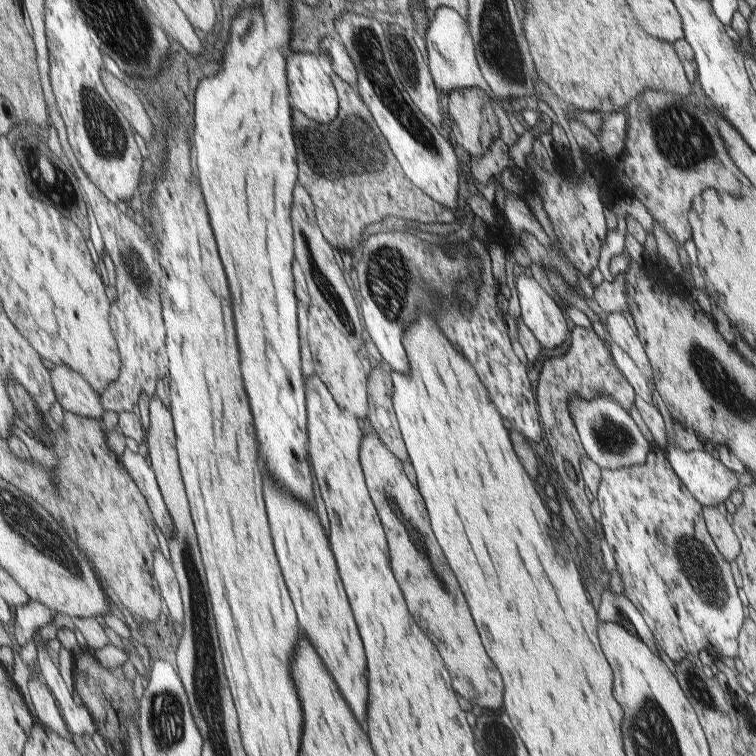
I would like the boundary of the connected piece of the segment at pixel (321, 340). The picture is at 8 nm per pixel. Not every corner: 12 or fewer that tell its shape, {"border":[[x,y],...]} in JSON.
{"border":[[314,305],[307,341],[331,399],[364,423],[366,374],[343,334]]}

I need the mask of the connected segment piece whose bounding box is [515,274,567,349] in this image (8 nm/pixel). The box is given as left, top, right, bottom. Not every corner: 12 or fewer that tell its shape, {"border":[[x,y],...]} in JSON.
{"border":[[519,274],[520,320],[540,347],[567,336],[561,308],[532,277]]}

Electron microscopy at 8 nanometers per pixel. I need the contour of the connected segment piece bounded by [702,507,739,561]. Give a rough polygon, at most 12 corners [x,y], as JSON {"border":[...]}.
{"border":[[702,507],[713,545],[733,561],[739,544],[732,527],[716,507]]}

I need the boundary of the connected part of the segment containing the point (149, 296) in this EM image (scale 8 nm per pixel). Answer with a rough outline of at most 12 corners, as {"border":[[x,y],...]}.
{"border":[[87,178],[89,222],[115,262],[120,377],[105,410],[131,411],[169,374],[161,254]]}

